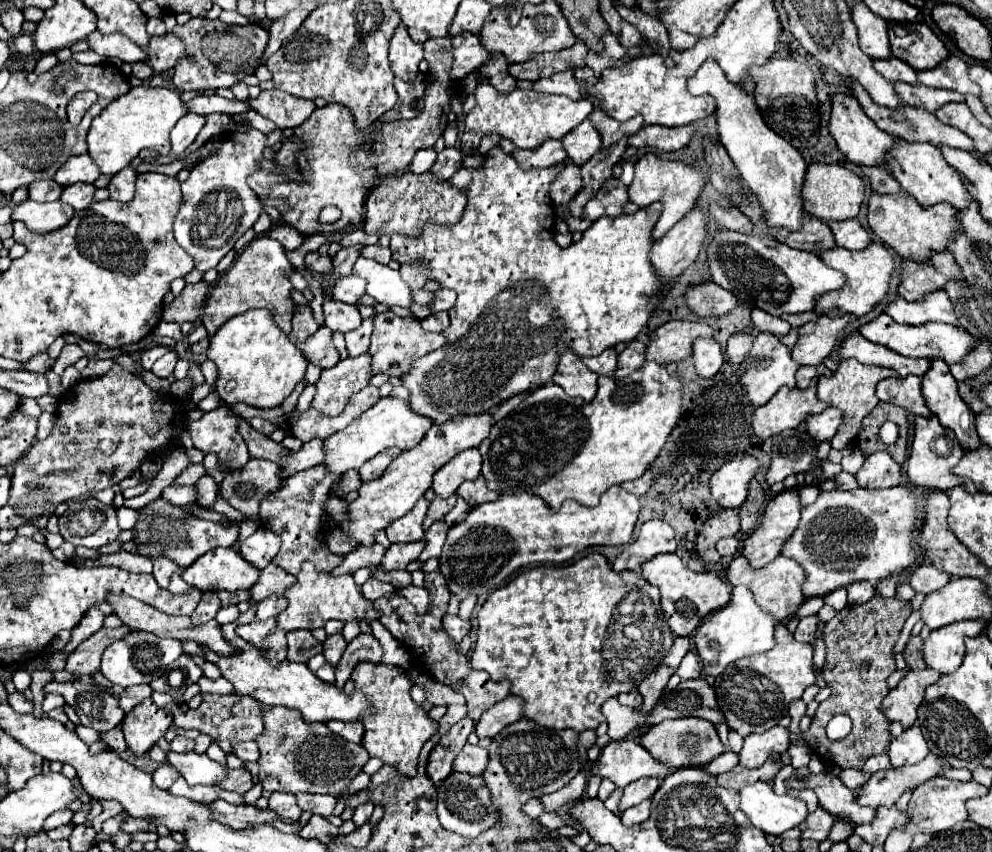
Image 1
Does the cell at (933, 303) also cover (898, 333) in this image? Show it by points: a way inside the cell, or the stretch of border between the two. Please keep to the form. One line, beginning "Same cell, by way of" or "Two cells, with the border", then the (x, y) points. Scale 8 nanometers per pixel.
Two cells, with the border (884, 313), (888, 314), (898, 324), (919, 326), (925, 323), (941, 322), (959, 327)

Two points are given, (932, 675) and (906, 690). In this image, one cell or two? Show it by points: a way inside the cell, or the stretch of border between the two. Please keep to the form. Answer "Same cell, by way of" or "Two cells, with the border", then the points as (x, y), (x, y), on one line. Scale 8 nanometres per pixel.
Same cell, by way of (912, 680)

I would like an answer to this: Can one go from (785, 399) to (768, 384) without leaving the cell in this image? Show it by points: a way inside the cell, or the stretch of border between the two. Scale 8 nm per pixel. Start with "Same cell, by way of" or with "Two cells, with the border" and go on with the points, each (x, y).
Two cells, with the border (754, 409), (767, 404), (780, 388), (788, 387), (792, 389), (796, 387)

